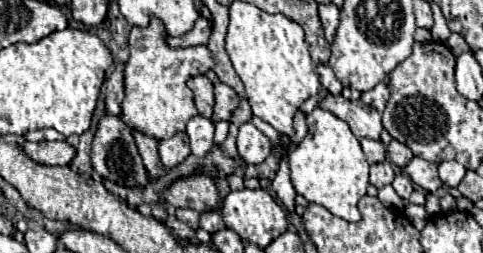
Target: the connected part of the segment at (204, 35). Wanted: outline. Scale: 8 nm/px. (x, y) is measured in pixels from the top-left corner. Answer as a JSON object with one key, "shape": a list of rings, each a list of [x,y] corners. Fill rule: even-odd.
{"shape":[[[198,18],[194,28],[190,32],[186,32],[184,36],[178,36],[178,38],[172,38],[168,36],[166,38],[166,44],[170,48],[186,48],[186,46],[206,46],[208,38],[210,38],[210,32],[212,32],[212,22],[208,22],[206,18]]]}

